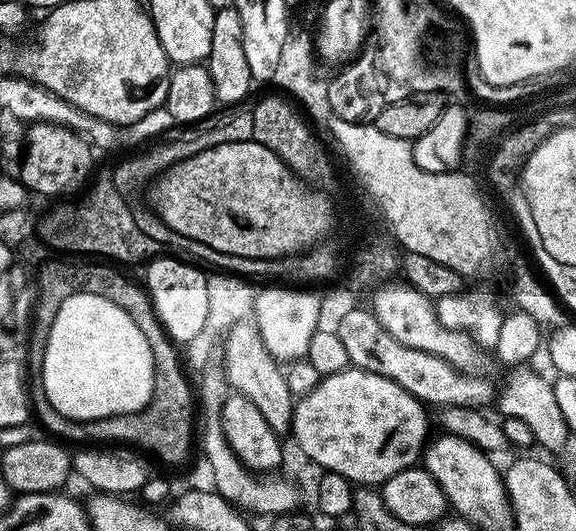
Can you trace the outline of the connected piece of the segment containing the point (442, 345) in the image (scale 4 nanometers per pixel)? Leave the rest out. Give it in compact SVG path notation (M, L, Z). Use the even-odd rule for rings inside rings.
M390 281L374 290L371 298L373 316L381 322L383 329L387 329L387 333L391 333L391 337L395 337L395 341L411 345L411 349L423 349L423 353L435 353L435 357L443 357L443 361L455 365L455 369L460 371L477 373L482 370L485 363L481 356L484 355L482 348L467 333L452 331L442 325L434 300L419 289L405 281Z

